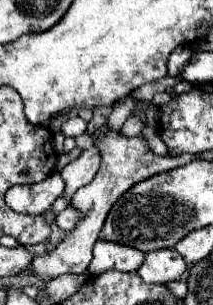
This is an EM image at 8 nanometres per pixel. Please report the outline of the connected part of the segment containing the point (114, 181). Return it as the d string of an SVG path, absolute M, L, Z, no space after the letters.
M111 130L103 138L97 138L95 146L99 148L101 158L103 158L101 168L99 168L97 176L91 180L91 184L79 188L77 194L73 194L73 200L71 200L71 206L81 214L79 224L61 240L61 244L55 250L45 252L41 256L35 256L33 262L31 262L33 274L39 276L41 280L51 280L51 278L57 278L57 276L63 276L63 274L83 274L89 268L91 250L93 250L95 242L99 240L101 226L103 226L111 206L117 202L117 198L121 194L125 194L137 182L141 182L145 178L151 178L155 174L159 174L159 172L167 172L171 168L183 166L183 164L193 160L191 154L171 156L171 158L155 156L149 150L149 146L145 144L145 140L141 140L141 138L125 138L125 136L121 136L117 132L111 132Z

